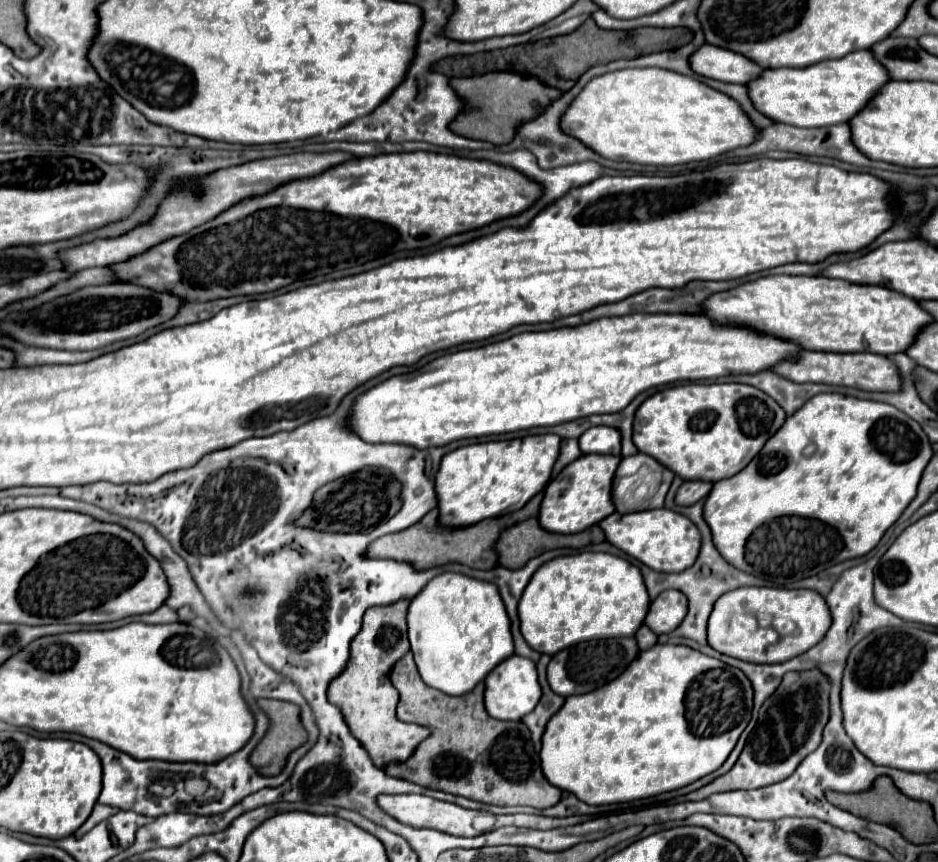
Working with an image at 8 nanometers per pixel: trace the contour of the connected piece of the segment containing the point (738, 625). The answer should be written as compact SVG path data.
M737 588L723 594L709 616L707 642L721 654L753 664L779 664L791 660L823 640L831 626L825 598L815 590Z

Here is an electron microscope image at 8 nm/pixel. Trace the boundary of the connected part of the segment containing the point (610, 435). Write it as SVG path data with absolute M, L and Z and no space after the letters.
M593 426L581 438L583 454L621 454L621 432L611 426Z

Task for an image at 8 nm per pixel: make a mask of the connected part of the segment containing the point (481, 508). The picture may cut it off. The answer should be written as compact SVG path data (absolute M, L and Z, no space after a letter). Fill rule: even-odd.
M537 434L515 440L469 444L445 454L437 472L439 522L459 528L521 510L547 486L559 456L559 446L561 438L557 434Z

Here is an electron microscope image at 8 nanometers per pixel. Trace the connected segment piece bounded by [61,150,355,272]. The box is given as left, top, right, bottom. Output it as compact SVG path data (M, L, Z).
M295 152L295 154L287 154L287 156L277 156L277 158L267 158L267 160L255 160L255 162L247 162L241 166L233 166L233 168L225 168L225 170L217 170L211 176L205 178L205 194L201 198L193 196L189 190L175 190L159 208L159 214L145 226L139 226L135 230L131 230L125 236L119 238L109 238L109 240L95 240L91 244L81 244L77 248L65 250L61 252L61 260L65 262L65 270L67 272L79 272L91 266L113 266L113 264L121 264L131 260L133 256L145 254L149 248L171 240L179 234L187 234L193 228L209 222L211 218L217 218L221 212L229 210L231 206L247 200L247 198L255 198L255 196L263 196L273 192L275 188L283 186L285 182L293 182L293 180L301 180L301 178L311 178L317 176L333 166L339 166L347 160L353 160L355 156L349 152L321 152L321 154L313 154L313 152Z

